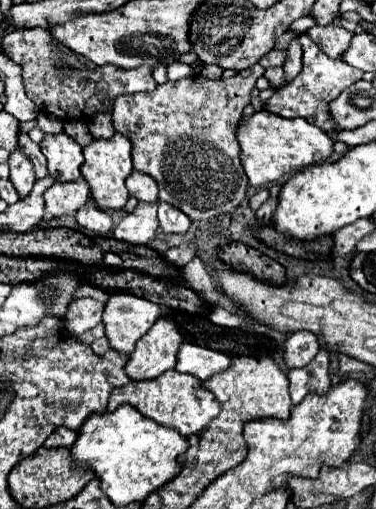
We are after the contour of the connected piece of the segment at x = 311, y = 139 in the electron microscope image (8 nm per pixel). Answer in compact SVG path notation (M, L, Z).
M258 111L252 117L244 117L242 121L238 121L236 139L242 151L242 167L252 187L270 185L296 169L328 159L332 155L334 145L328 133L322 133L322 129L310 125L306 119L284 119L268 111Z

